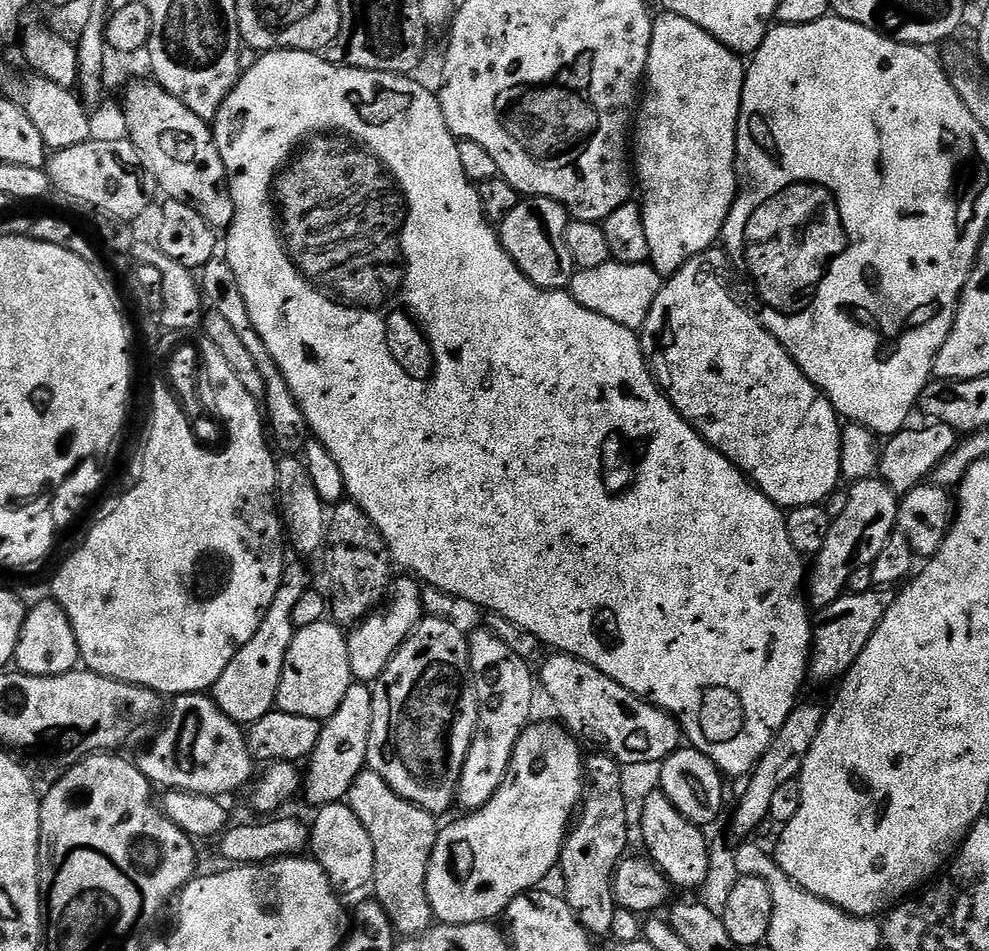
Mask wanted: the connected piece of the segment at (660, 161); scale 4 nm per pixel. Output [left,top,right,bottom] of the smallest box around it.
[634,11,746,278]

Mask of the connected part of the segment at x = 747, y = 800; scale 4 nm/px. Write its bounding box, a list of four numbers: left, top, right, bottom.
[732,703,825,838]

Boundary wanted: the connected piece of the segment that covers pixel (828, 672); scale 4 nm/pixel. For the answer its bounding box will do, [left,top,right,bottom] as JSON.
[808,590,894,684]

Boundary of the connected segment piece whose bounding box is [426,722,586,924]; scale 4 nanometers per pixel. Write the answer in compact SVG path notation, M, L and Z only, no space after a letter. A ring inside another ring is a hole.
M556 722L536 723L529 723L518 738L506 778L502 778L502 786L498 786L494 798L490 798L486 806L469 811L461 820L445 828L443 825L437 831L436 845L426 874L426 894L430 898L433 917L441 924L495 921L495 916L503 917L507 913L510 902L514 902L518 894L531 892L543 885L540 883L551 872L553 875L559 865L564 837L568 835L574 813L584 799L585 757L580 756L581 745L577 737L567 728Z

